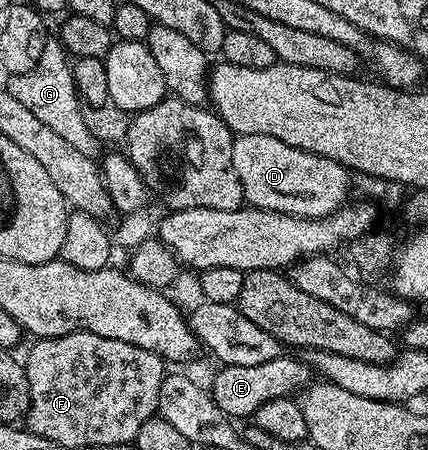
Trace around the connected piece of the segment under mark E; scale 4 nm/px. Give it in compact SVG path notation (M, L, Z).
M282 354L270 362L262 362L259 366L223 365L220 373L210 383L212 399L215 400L218 410L222 410L230 418L236 416L255 417L258 406L262 402L270 402L274 398L292 396L308 387L313 379L313 369L304 363L303 359L296 360L292 354Z

